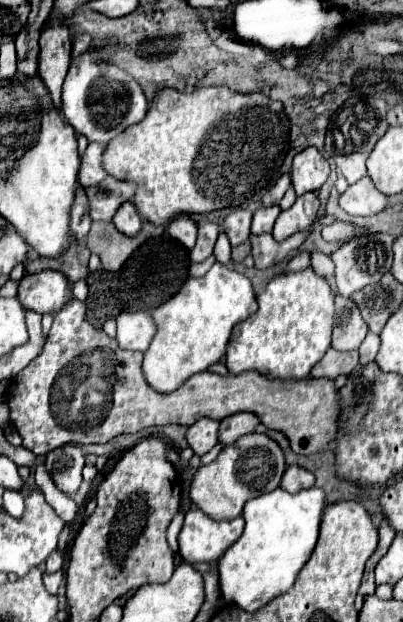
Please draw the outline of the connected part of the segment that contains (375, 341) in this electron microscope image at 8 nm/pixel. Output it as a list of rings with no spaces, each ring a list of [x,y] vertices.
[[[368,333],[366,339],[364,339],[362,345],[360,345],[360,363],[364,365],[364,363],[374,361],[374,357],[376,357],[376,353],[378,353],[378,347],[380,347],[380,339],[378,339],[378,335]]]

